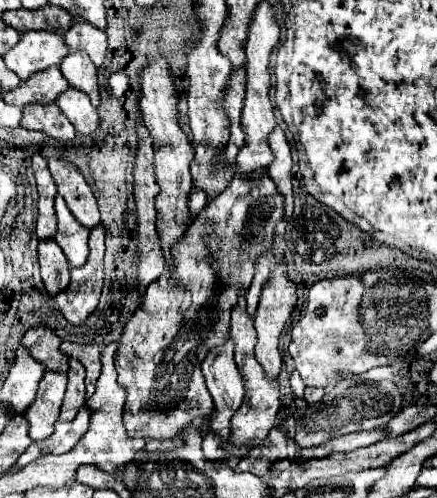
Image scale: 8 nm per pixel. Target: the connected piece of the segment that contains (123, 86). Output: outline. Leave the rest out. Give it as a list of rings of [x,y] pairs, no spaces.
[[[118,71],[111,75],[108,79],[108,89],[116,97],[122,97],[128,89],[130,89],[130,83],[128,76],[123,71]]]

